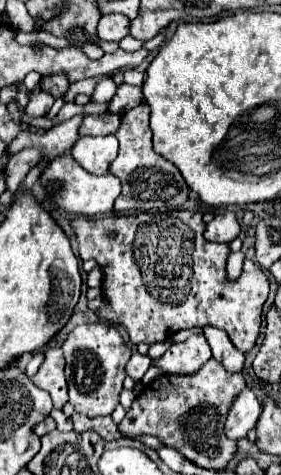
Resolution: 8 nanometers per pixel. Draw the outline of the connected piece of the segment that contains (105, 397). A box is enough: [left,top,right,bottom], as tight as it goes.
[62,323,130,417]

